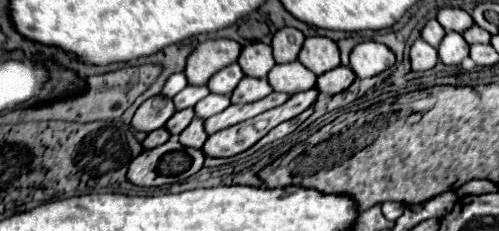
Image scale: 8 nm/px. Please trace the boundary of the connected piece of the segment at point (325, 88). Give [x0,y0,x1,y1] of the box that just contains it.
[316,67,354,95]

